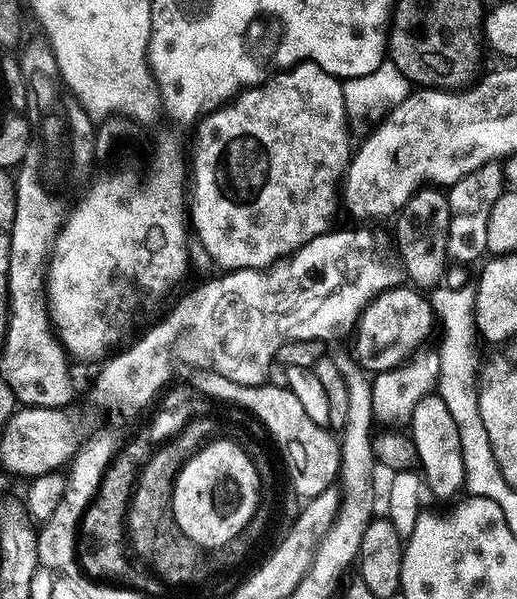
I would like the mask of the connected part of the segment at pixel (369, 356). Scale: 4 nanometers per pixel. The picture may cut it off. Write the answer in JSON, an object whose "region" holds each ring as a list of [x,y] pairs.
{"region":[[[399,285],[381,292],[368,302],[368,306],[360,313],[355,323],[354,358],[369,373],[389,371],[391,367],[399,367],[427,344],[424,342],[432,331],[432,325],[434,327],[434,314],[429,296],[421,293],[415,286],[407,286]]]}

